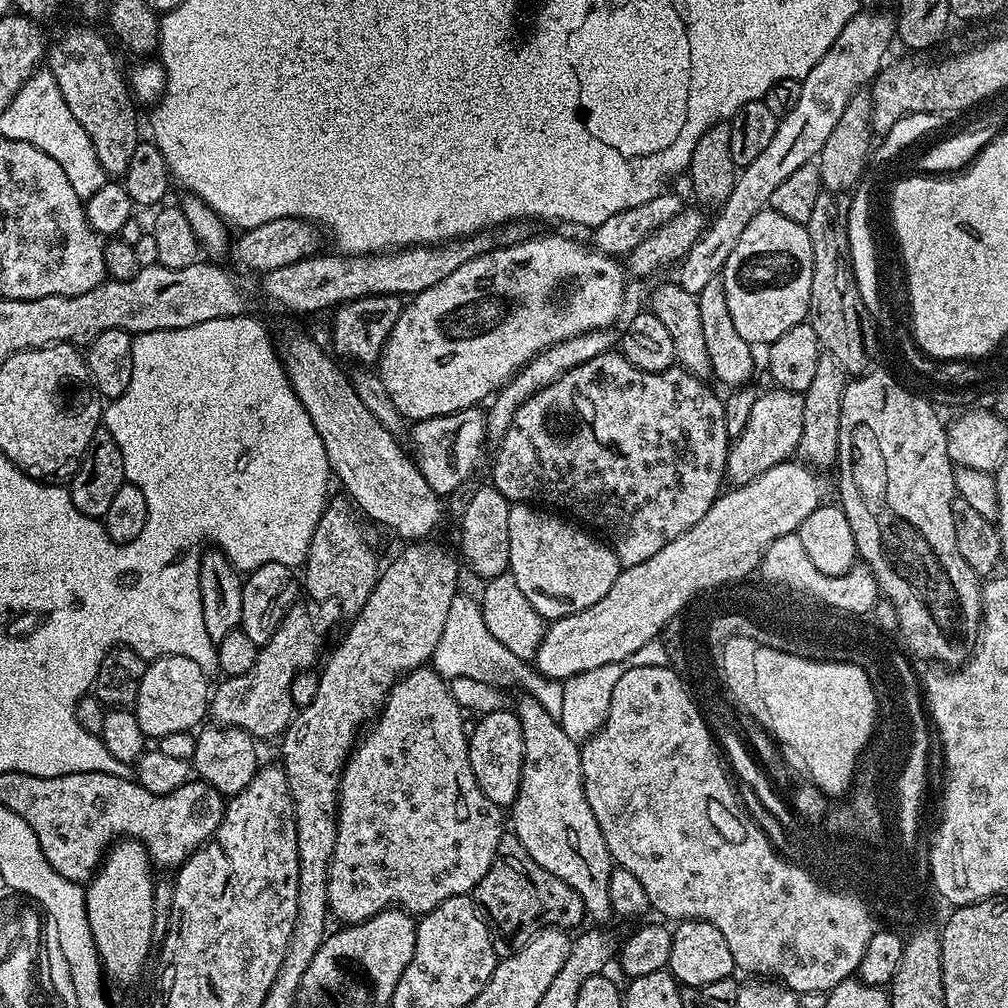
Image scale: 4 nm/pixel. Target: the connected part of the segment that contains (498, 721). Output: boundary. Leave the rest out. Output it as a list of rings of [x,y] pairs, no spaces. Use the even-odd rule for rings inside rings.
[[[515,711],[485,712],[479,717],[476,729],[471,729],[468,738],[470,766],[474,770],[474,778],[490,798],[490,802],[501,806],[510,806],[515,802],[518,786],[522,778],[522,762],[524,747],[522,746],[522,726]]]

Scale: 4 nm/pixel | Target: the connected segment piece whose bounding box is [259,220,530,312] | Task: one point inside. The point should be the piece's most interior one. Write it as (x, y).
(318, 282)

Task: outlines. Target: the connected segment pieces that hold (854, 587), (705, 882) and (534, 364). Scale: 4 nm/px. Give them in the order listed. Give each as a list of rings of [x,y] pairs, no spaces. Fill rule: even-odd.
[[[791,532],[770,542],[760,559],[759,575],[764,575],[772,584],[781,584],[784,588],[793,588],[796,592],[805,592],[808,596],[817,596],[821,605],[837,608],[838,610],[863,609],[871,613],[876,607],[878,587],[876,580],[867,567],[854,566],[841,576],[824,576],[814,562],[810,562],[810,554],[802,547],[799,535]]]
[[[669,666],[625,667],[622,678],[618,678],[618,686],[614,686],[614,694],[610,698],[610,710],[608,711],[606,719],[604,719],[604,725],[602,725],[590,739],[583,741],[580,749],[580,765],[582,766],[582,778],[584,779],[584,797],[586,798],[586,802],[590,802],[590,810],[594,810],[594,818],[598,818],[598,826],[602,830],[602,838],[606,838],[606,846],[610,850],[613,861],[615,861],[619,867],[630,870],[630,874],[634,874],[634,878],[638,878],[638,882],[642,882],[642,886],[646,890],[646,898],[653,909],[657,908],[662,915],[669,916],[669,918],[672,919],[672,922],[679,922],[682,920],[705,920],[706,922],[710,922],[710,926],[718,926],[718,930],[722,930],[722,935],[726,937],[726,942],[730,942],[730,954],[734,954],[734,962],[741,973],[743,971],[752,972],[748,974],[751,974],[756,978],[775,978],[779,983],[783,984],[784,987],[792,989],[792,991],[797,994],[802,992],[829,993],[834,986],[838,986],[838,982],[849,979],[849,977],[859,969],[862,958],[868,949],[868,943],[871,942],[868,938],[868,932],[873,929],[868,925],[867,912],[864,912],[864,908],[861,908],[856,900],[848,899],[844,896],[828,895],[828,892],[821,891],[820,888],[817,888],[816,885],[812,884],[812,882],[808,880],[808,877],[804,876],[804,873],[797,872],[796,869],[788,867],[787,864],[780,863],[780,860],[776,860],[772,852],[769,851],[768,844],[765,844],[764,838],[760,836],[760,832],[752,827],[752,824],[750,824],[741,813],[740,808],[737,808],[736,804],[733,803],[732,792],[729,792],[728,784],[725,784],[724,776],[721,776],[719,768],[722,756],[721,754],[712,752],[708,733],[707,731],[704,731],[704,725],[700,722],[701,718],[702,714],[700,712],[699,703],[686,694],[686,686],[682,678],[679,677],[679,674],[676,673],[673,668]],[[776,886],[782,886],[780,892],[786,894],[786,908],[776,908],[776,906],[774,906],[774,900],[770,900],[770,894],[768,894],[768,892],[770,892],[770,888],[776,888]]]
[[[611,329],[583,332],[572,339],[564,339],[560,343],[548,347],[546,351],[540,352],[535,358],[529,360],[489,401],[486,411],[491,415],[492,442],[499,442],[506,436],[507,430],[513,424],[513,414],[534,393],[540,392],[548,385],[552,385],[561,377],[562,373],[569,372],[574,366],[581,365],[582,362],[588,362],[591,358],[596,358],[604,352],[611,351],[618,340],[617,335],[613,334],[614,332]]]

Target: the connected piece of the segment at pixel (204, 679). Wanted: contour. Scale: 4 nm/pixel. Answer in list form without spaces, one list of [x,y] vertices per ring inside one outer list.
[[[159,656],[144,669],[134,711],[136,722],[146,738],[159,738],[166,734],[199,729],[210,712],[209,677],[204,675],[198,662],[190,662],[190,658]]]

